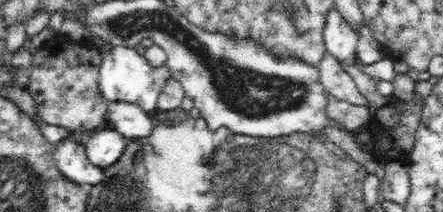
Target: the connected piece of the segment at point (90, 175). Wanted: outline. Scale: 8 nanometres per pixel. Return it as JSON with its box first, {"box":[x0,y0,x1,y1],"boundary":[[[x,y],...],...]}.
{"box":[53,133,104,185],"boundary":[[[71,133],[55,145],[53,161],[60,173],[78,185],[96,185],[104,179],[103,168],[96,167],[85,154],[80,136]]]}

